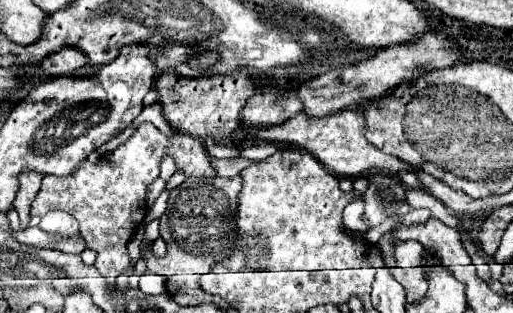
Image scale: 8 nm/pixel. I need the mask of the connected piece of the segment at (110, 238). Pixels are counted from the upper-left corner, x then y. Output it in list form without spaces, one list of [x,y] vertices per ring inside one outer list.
[[[147,122],[141,124],[125,144],[117,146],[113,152],[101,156],[95,162],[87,158],[85,162],[81,162],[81,166],[77,166],[73,174],[61,178],[51,174],[43,176],[41,190],[37,192],[31,206],[31,216],[41,218],[51,210],[63,210],[75,216],[87,248],[97,252],[95,268],[101,272],[101,276],[117,278],[131,264],[127,242],[147,214],[147,186],[157,178],[159,162],[165,154],[171,154],[177,168],[181,168],[187,176],[215,176],[213,168],[209,166],[205,146],[199,140],[187,134],[175,134],[173,138],[167,138]]]

